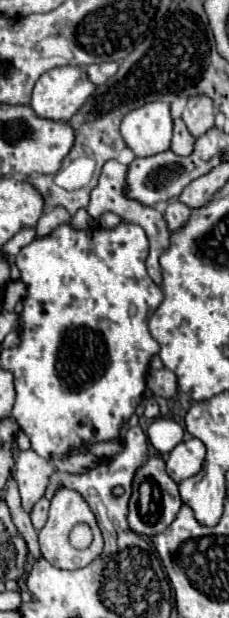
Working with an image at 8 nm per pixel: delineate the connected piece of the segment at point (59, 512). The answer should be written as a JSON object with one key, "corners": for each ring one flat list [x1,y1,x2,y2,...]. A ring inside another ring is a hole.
{"corners":[[58,487,54,497,52,497,52,505,50,505,50,511,48,511,48,521,46,525,40,529,38,533,38,539,40,539,40,553,44,555,44,559,48,559,54,567,58,569,80,569,88,563,92,563,100,553,102,553,102,547,104,547,104,539,102,539,102,533,96,525,96,517,94,513,90,511,86,499,74,491,74,489,68,489,68,487],[78,523,86,523,90,525,92,533,94,533,94,539,90,543,88,549,74,549,68,541,68,535,70,535,70,529]]}

